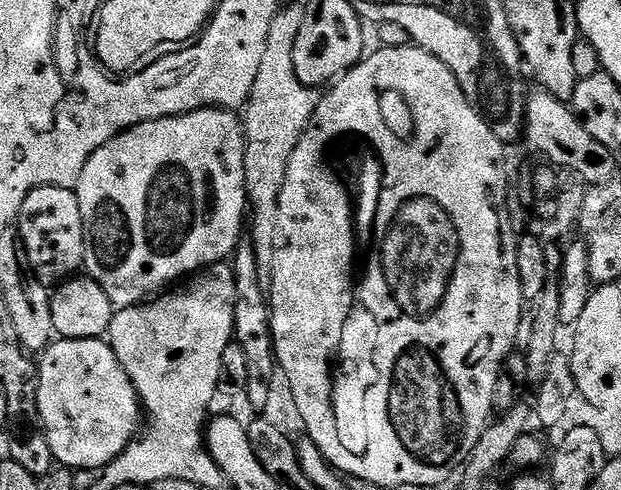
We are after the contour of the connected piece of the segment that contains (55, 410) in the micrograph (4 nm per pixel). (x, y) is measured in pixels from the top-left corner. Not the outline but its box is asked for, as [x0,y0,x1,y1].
[37,338,141,469]

